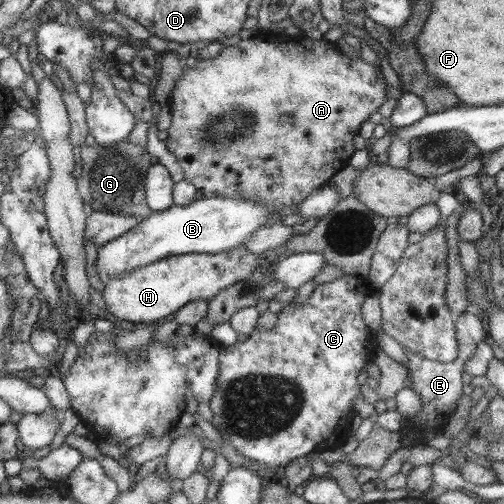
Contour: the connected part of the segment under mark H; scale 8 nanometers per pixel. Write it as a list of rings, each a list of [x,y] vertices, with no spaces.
[[[238,244],[225,252],[215,254],[173,255],[156,260],[130,272],[122,272],[104,283],[101,292],[106,309],[113,317],[125,323],[156,325],[161,318],[179,310],[193,300],[211,301],[221,290],[246,280],[258,270],[264,256],[253,254]]]

